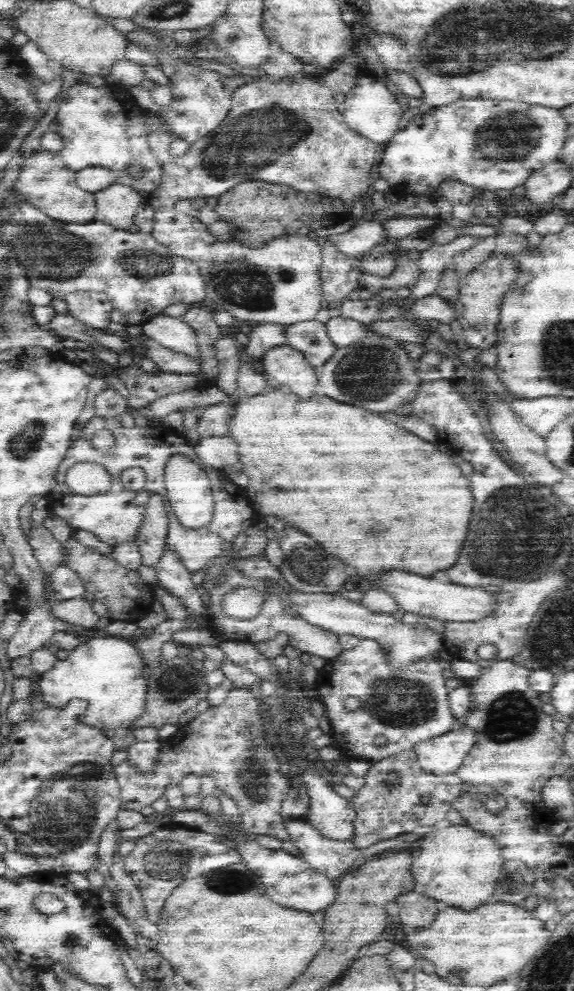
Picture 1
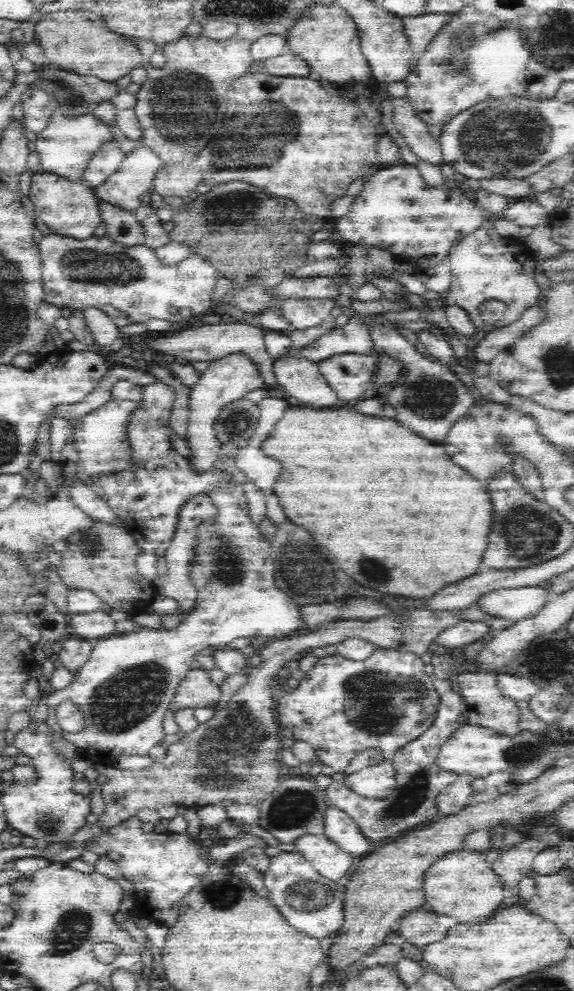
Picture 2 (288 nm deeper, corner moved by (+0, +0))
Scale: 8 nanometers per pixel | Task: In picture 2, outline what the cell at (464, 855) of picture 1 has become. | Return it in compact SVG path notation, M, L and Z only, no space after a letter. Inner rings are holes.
M454 850L430 864L424 874L424 892L426 908L432 908L438 914L448 914L458 918L458 922L474 922L474 918L488 920L504 900L502 882L492 870L494 866L484 860L478 850Z

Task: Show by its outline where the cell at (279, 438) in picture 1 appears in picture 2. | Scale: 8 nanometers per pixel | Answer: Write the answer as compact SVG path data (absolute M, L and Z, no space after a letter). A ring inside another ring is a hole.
M288 404L284 410L284 416L276 422L276 426L270 430L270 434L260 442L262 452L268 458L274 458L276 462L280 462L282 470L276 478L276 482L272 484L272 490L278 500L280 506L286 514L286 518L290 522L294 522L296 526L302 526L306 532L312 534L312 538L328 552L332 554L334 562L356 580L356 584L366 584L374 590L380 590L384 594L400 594L406 598L420 598L420 600L428 600L432 598L436 592L442 592L446 588L446 584L458 582L462 578L474 576L478 574L478 564L482 558L482 548L486 548L486 528L490 528L490 498L486 496L486 486L482 486L478 480L474 480L468 472L464 472L460 466L456 466L448 452L444 450L444 444L436 444L436 442L428 442L426 438L414 434L412 430L408 430L406 426L400 426L396 420L390 418L372 418L366 414L358 414L358 410L312 410L312 408L304 408L304 406L292 406ZM376 566L388 566L388 580L384 578L370 578L366 572L374 572L378 576L382 576L382 572L378 572Z

